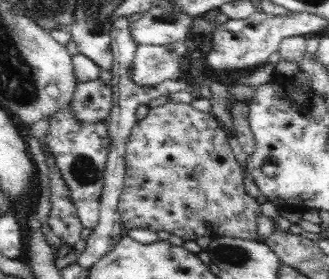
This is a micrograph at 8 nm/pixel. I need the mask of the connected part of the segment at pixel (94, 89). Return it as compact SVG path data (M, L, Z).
M93 80L78 82L70 101L75 118L81 122L105 121L112 108L112 87Z

